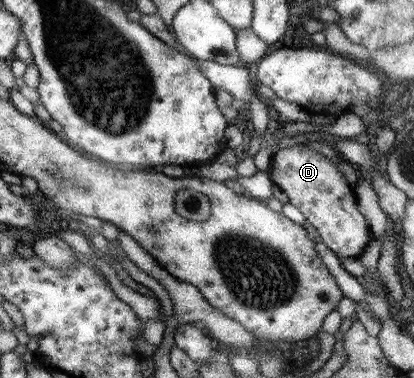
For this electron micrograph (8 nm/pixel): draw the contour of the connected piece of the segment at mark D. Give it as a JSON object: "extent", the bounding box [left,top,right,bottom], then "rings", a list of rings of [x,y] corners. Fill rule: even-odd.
{"extent":[268,143,372,258],"rings":[[[304,143],[295,144],[289,147],[279,148],[270,157],[268,166],[268,176],[272,183],[285,193],[288,201],[302,213],[318,236],[322,243],[334,252],[338,258],[359,257],[360,253],[366,247],[368,241],[372,238],[368,225],[359,215],[356,205],[356,197],[353,189],[346,183],[342,172],[327,157],[313,149],[308,148]]]}

